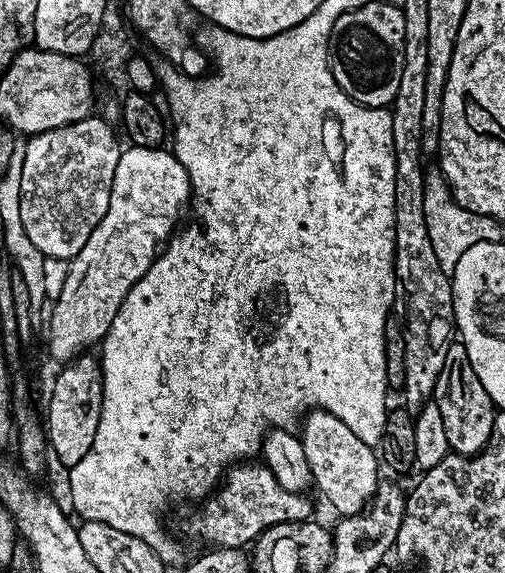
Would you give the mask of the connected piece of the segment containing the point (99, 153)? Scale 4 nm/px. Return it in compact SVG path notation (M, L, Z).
M89 116L62 128L31 135L27 139L28 147L25 150L23 147L22 150L22 228L26 228L26 236L30 236L34 248L38 248L45 259L70 260L75 254L82 252L82 244L90 240L90 232L94 232L102 216L106 216L114 184L114 168L118 168L122 149L121 143L116 143L116 134L111 128L113 127L103 117Z

